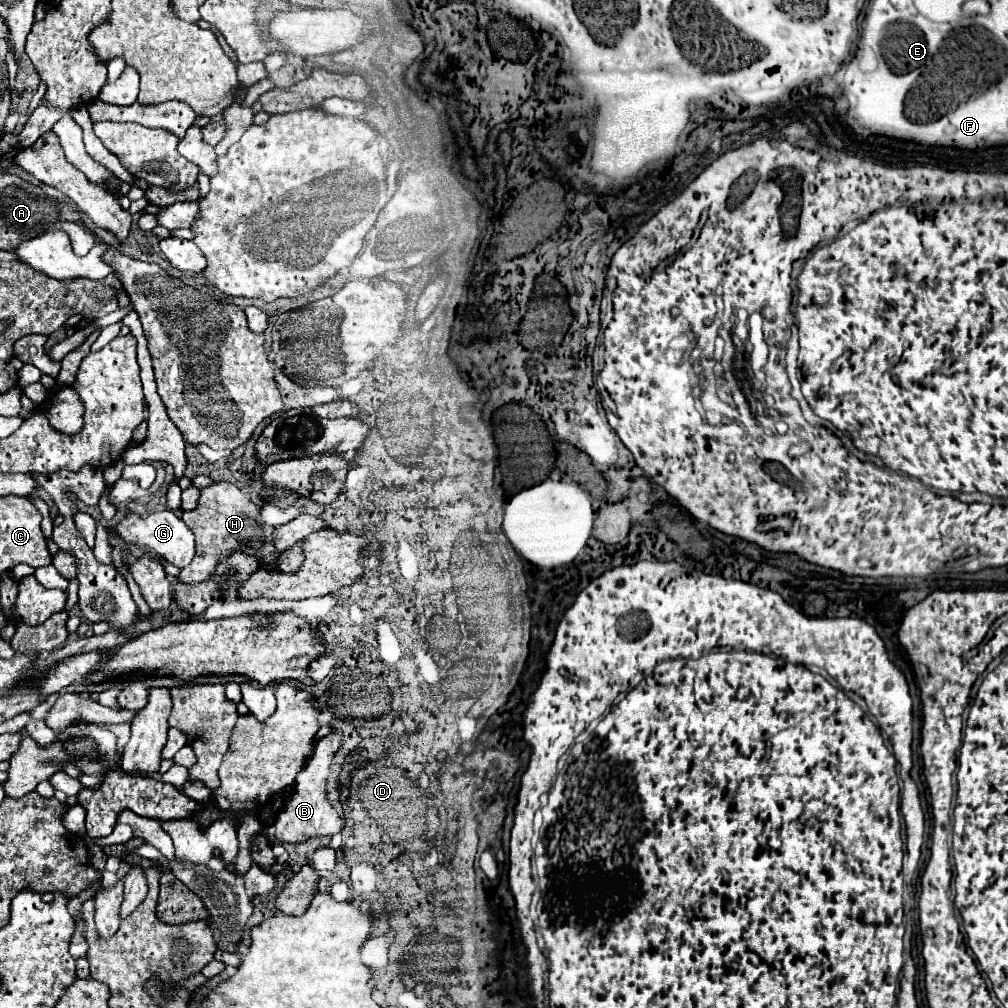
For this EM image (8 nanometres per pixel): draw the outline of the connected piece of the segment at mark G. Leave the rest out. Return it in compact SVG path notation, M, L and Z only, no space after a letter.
M157 511L151 513L147 517L125 517L115 525L115 531L119 533L119 537L127 543L127 545L139 545L139 547L147 547L147 551L157 557L157 559L165 559L171 565L183 569L191 563L193 555L195 555L195 541L193 541L193 533L191 529L181 521L181 517L177 517L173 511Z

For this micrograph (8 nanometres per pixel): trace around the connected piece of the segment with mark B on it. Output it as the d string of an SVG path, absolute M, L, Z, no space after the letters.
M333 731L327 737L323 737L317 743L311 763L305 767L305 771L297 775L293 791L285 795L283 807L275 817L275 825L277 825L275 839L279 843L303 843L311 837L333 837L335 833L341 833L345 829L345 817L339 815L333 809L331 801L327 799L327 777L331 773L333 757L341 749L341 743L343 743L343 733L339 731Z

